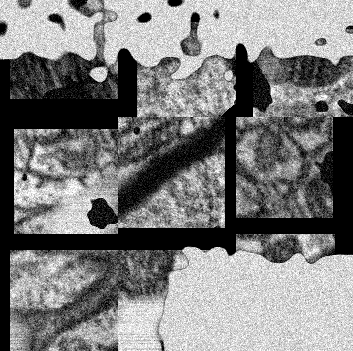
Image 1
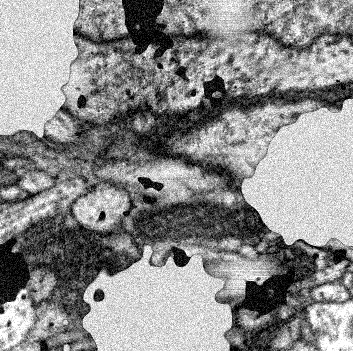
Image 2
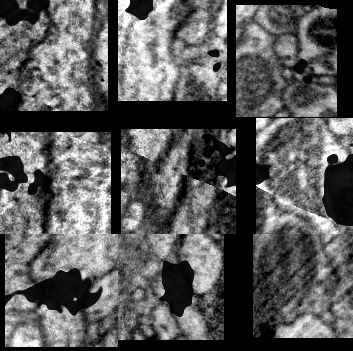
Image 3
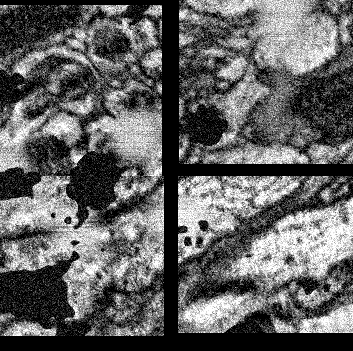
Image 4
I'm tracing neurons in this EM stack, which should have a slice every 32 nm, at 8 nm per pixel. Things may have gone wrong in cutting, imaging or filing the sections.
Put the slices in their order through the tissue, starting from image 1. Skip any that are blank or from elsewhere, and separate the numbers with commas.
1, 4, 2, 3

